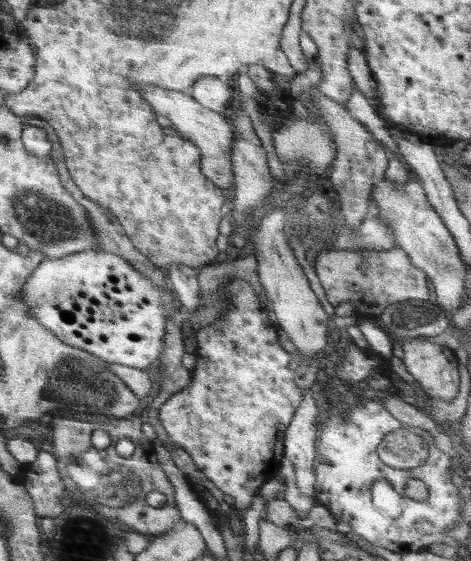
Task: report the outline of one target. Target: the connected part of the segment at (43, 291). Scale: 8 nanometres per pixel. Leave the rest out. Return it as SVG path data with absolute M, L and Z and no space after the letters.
M85 250L59 259L44 259L28 278L26 286L21 288L19 298L29 306L29 316L49 328L66 344L81 348L108 363L142 370L160 356L167 320L180 307L172 289L158 287L142 277L142 273L138 273L128 260L102 250Z

